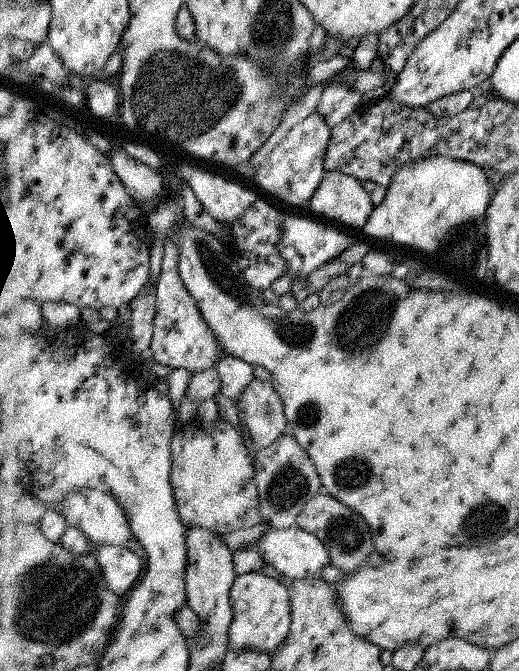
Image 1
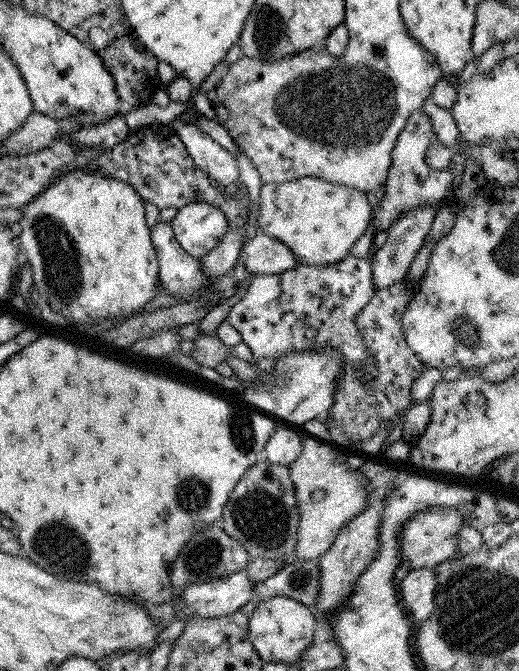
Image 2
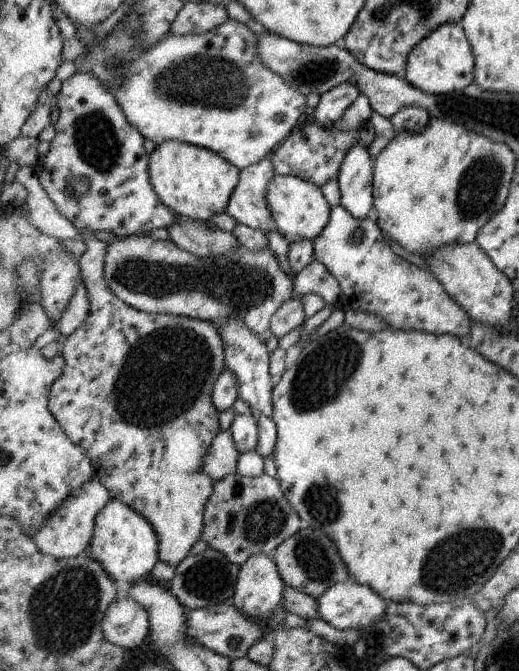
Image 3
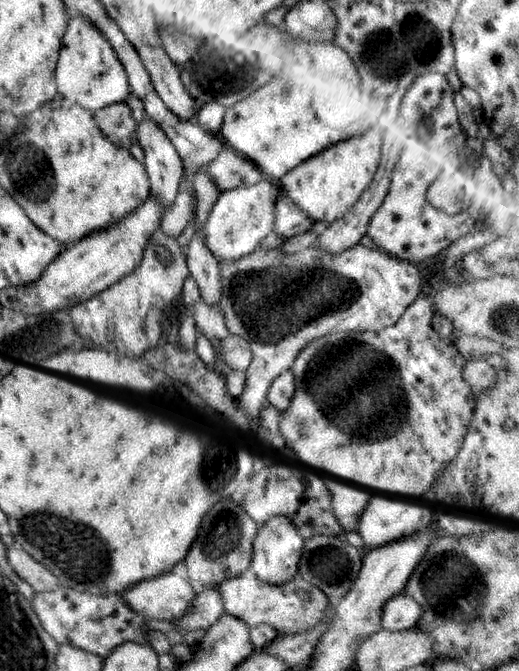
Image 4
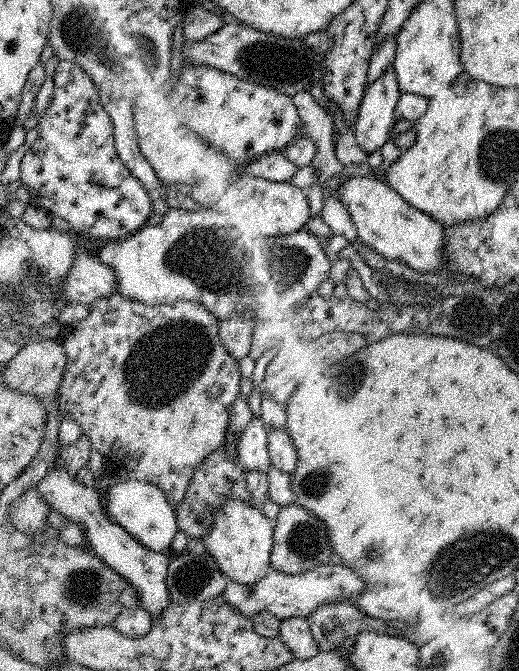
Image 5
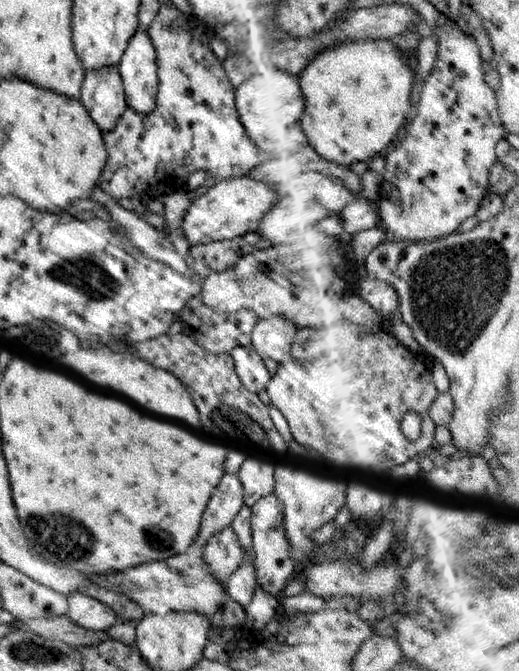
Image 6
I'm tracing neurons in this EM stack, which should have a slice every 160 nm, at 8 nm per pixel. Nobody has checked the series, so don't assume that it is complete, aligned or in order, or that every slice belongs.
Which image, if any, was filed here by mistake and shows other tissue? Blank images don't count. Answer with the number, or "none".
none

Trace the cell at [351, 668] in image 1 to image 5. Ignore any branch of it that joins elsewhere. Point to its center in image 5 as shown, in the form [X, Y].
[296, 633]

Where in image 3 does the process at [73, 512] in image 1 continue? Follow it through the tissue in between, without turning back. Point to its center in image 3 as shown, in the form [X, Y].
[124, 542]

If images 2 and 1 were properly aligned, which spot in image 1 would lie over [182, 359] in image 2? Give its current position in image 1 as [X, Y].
[356, 285]

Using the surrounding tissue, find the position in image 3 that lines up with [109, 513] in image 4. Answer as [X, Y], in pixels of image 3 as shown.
[422, 528]

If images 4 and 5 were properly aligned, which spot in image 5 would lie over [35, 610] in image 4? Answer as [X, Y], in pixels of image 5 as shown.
[498, 628]

